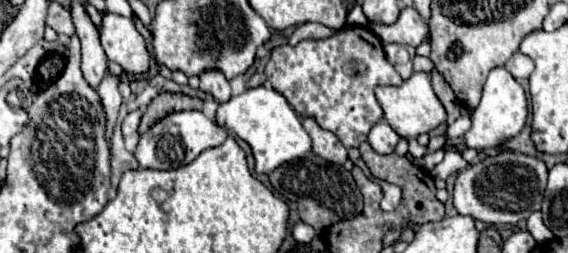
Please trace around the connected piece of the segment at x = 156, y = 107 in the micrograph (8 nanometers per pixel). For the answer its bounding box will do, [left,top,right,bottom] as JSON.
[139,93,203,135]

